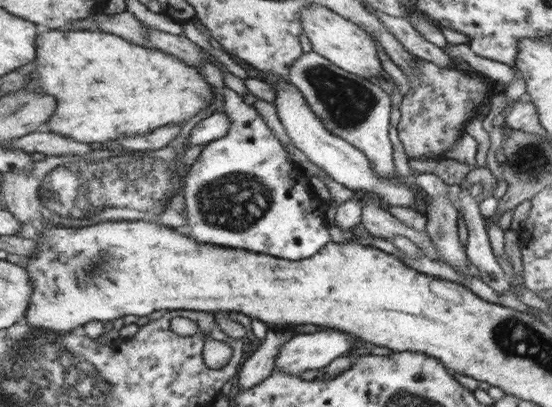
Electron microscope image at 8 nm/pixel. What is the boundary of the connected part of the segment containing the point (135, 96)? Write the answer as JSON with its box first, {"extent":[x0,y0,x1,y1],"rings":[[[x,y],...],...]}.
{"extent":[28,29,220,146],"rings":[[[51,29],[38,36],[37,44],[36,71],[32,71],[32,81],[28,89],[44,91],[58,97],[58,111],[54,121],[50,121],[52,131],[68,135],[82,143],[94,143],[98,146],[126,135],[144,135],[172,123],[185,124],[214,103],[216,94],[220,92],[207,79],[204,81],[198,67],[188,65],[162,49],[138,45],[120,35],[100,29]]]}

